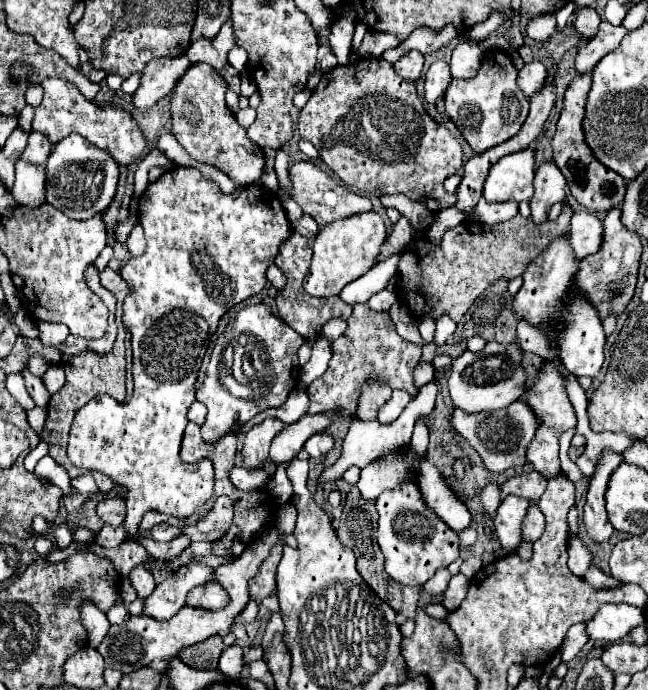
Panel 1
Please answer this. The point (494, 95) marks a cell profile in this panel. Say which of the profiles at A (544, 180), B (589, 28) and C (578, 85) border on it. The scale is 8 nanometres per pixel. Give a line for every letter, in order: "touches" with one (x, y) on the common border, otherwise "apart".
A: apart
B: apart
C: apart

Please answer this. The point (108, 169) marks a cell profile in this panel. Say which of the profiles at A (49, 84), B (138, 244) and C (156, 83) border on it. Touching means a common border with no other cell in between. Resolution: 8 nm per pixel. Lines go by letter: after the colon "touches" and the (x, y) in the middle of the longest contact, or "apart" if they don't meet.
A: touches (91, 143)
B: apart
C: apart

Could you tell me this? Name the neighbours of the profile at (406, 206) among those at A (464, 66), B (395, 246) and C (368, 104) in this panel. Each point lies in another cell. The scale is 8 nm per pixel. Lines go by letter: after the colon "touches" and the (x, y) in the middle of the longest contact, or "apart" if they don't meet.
A: apart
B: touches (409, 221)
C: touches (411, 199)

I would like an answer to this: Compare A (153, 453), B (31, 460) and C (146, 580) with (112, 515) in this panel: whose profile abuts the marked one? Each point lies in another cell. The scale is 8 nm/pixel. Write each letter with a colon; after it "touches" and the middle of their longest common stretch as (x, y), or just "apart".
A: touches (125, 512)
B: apart
C: apart

